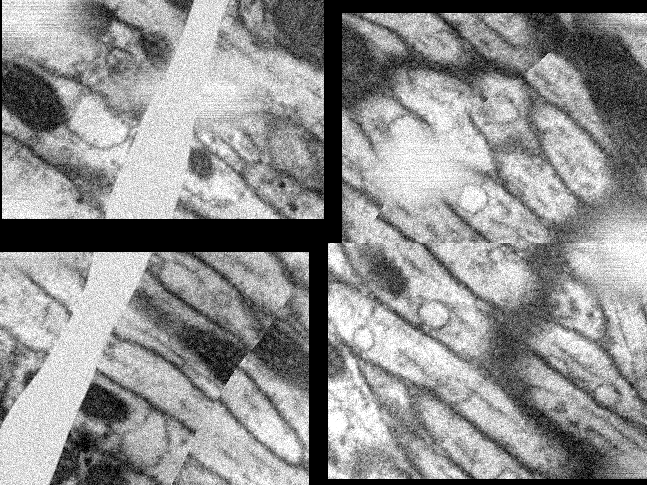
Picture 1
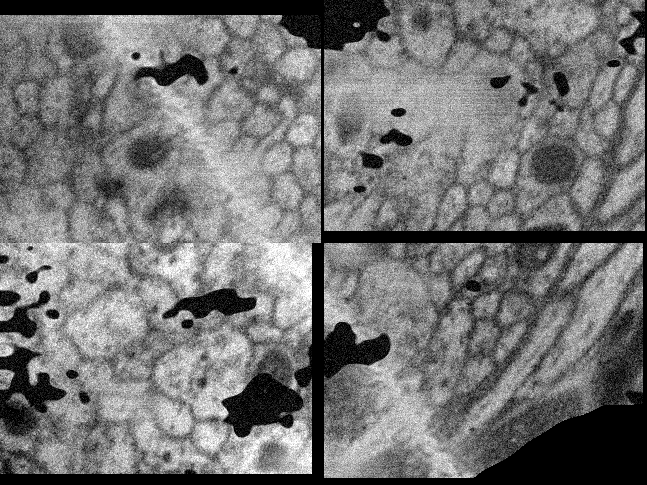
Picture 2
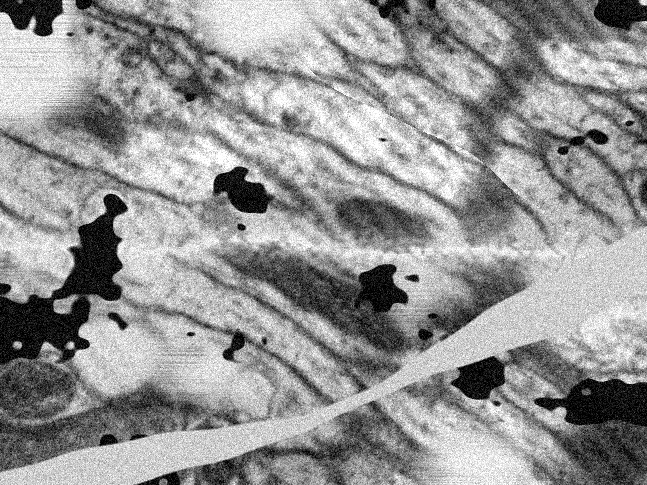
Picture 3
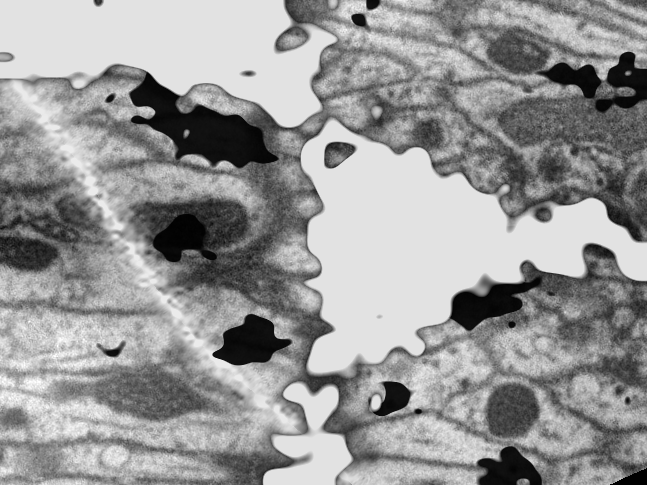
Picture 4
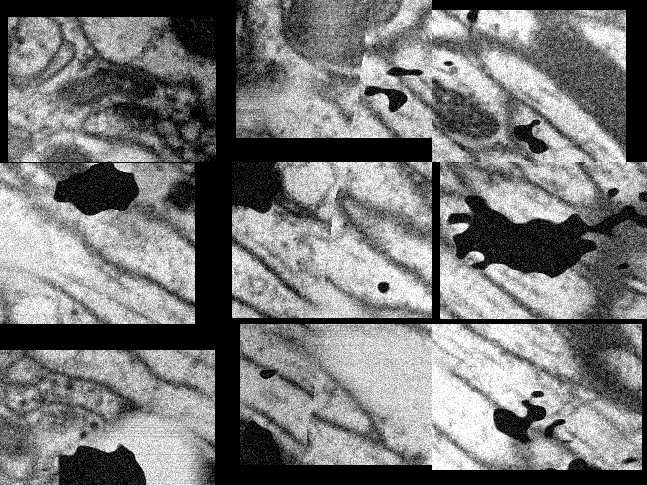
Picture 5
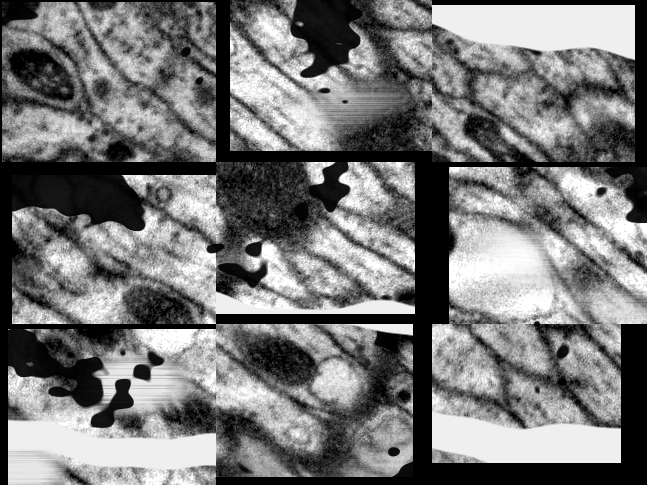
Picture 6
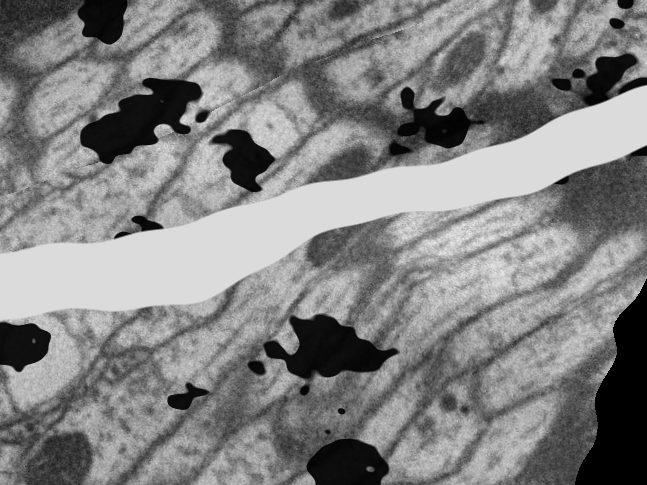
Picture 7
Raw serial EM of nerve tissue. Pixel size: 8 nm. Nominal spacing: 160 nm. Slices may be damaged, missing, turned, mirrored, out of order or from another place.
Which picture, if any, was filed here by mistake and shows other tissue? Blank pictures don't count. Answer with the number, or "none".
2

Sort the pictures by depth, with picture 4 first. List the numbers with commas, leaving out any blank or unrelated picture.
4, 6, 7, 3, 1, 5

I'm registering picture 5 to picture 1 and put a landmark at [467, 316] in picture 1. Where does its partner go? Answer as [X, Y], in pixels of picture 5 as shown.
[484, 299]

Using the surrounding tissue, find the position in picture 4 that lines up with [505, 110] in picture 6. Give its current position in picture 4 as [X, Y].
[437, 156]

